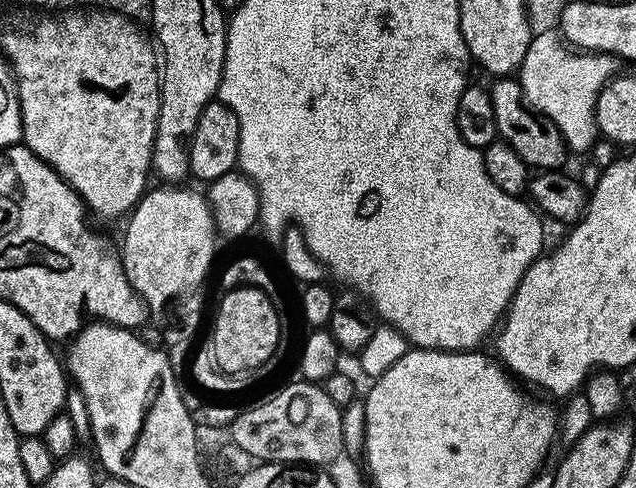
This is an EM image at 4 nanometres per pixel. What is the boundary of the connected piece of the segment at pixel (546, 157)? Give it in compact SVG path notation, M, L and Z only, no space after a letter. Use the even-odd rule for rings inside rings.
M505 75L491 85L489 94L491 95L491 107L495 107L495 123L497 124L497 135L502 141L506 141L509 146L519 154L519 159L527 163L533 171L557 171L562 168L565 161L567 146L559 127L543 115L529 102L527 95L523 91L520 80L512 76Z

